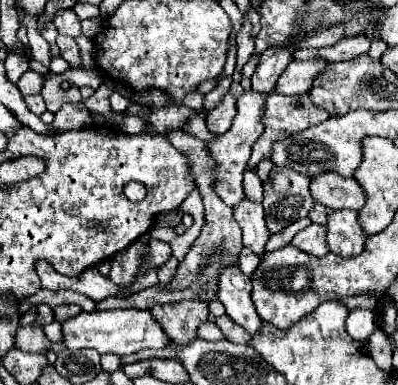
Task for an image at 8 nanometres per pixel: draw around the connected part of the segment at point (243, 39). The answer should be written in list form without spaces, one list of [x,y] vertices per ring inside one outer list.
[[[245,18],[243,28],[237,32],[237,64],[235,64],[235,72],[239,72],[243,68],[243,64],[251,58],[253,46],[255,46],[255,40],[251,36],[251,24]]]

